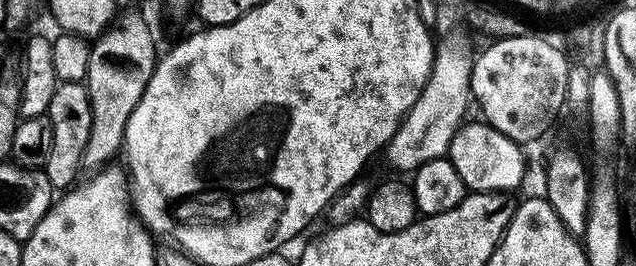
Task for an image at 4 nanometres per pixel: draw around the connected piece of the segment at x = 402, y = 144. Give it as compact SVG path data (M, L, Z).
M445 36L436 45L433 53L433 69L425 89L419 94L415 106L402 120L397 133L389 139L383 149L383 156L389 159L393 168L406 174L432 160L440 160L448 153L451 138L466 119L465 111L471 108L471 78L475 52L469 49L465 36Z

